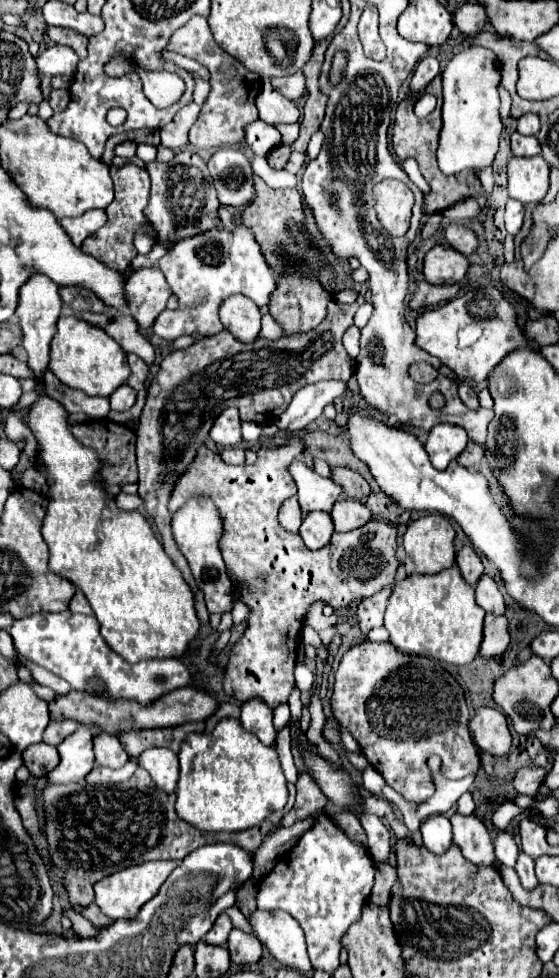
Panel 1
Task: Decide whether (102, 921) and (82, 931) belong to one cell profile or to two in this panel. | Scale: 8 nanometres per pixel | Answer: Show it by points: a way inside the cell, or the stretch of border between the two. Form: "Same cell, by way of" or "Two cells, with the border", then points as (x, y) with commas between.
Two cells, with the border (78, 910), (79, 913), (81, 913), (82, 916), (84, 916), (84, 918), (87, 918), (96, 928), (99, 929)

